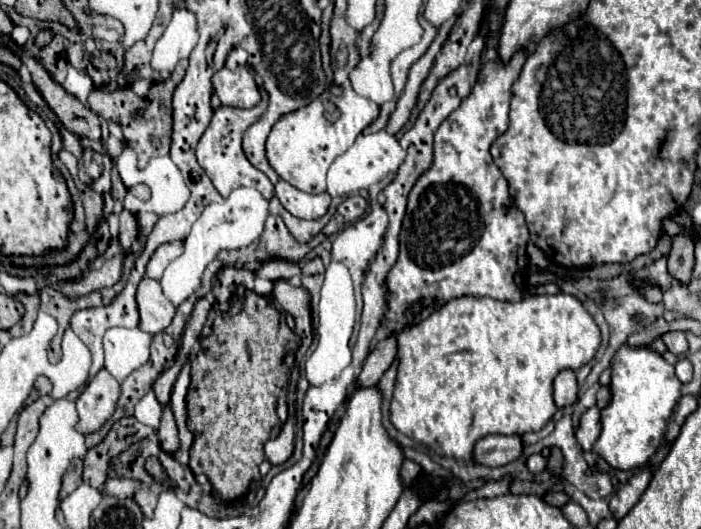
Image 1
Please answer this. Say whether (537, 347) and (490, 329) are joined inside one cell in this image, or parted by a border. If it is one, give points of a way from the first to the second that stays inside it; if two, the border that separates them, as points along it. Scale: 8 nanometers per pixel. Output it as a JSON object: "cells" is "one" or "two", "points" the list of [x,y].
{"cells":"one","points":[[513,351]]}

